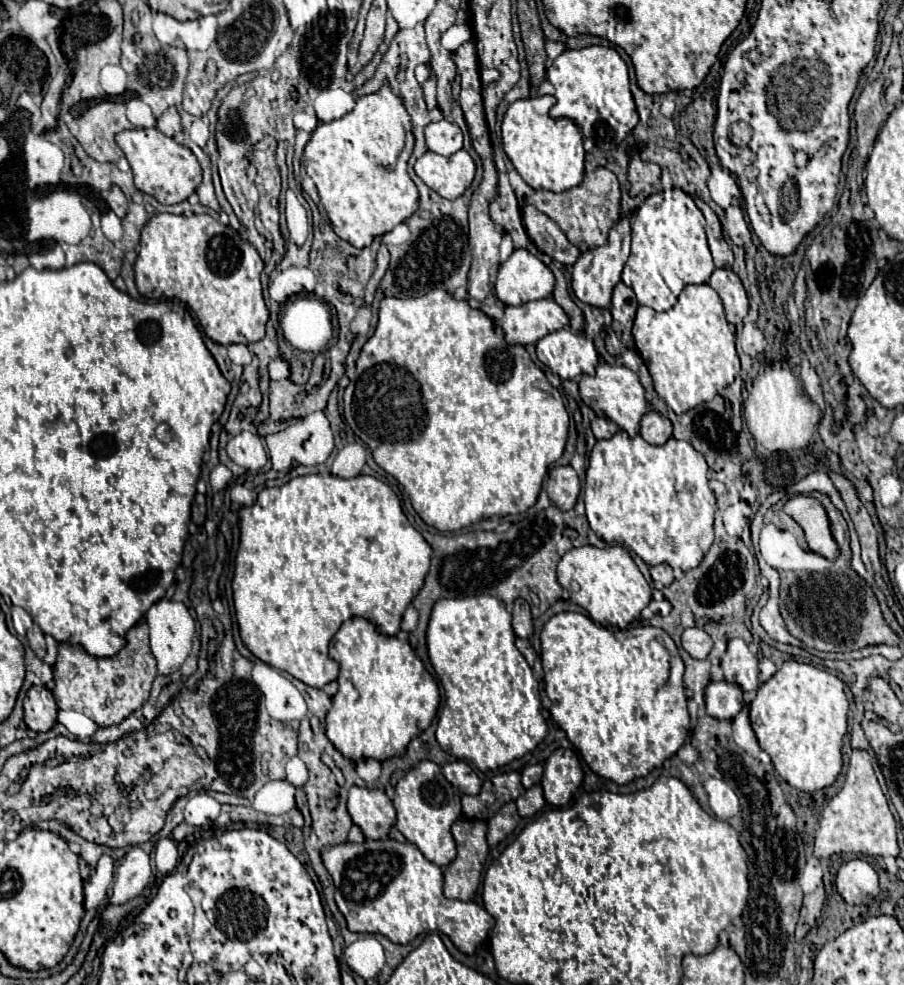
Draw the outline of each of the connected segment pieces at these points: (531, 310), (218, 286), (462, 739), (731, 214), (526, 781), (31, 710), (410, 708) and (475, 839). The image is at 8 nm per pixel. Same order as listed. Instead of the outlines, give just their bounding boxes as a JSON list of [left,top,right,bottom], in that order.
[[493,296,569,344],[133,214,269,346],[427,594,545,772],[725,206,751,246],[521,766,543,788],[25,686,57,732],[325,618,439,762],[443,818,489,902]]

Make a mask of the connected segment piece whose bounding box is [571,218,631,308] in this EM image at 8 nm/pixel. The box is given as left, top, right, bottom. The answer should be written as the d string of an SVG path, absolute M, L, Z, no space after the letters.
M621 218L619 224L611 230L609 234L609 244L601 246L597 250L589 250L583 252L579 256L579 260L575 262L573 270L571 270L571 288L575 292L575 296L589 306L597 306L597 308L607 308L611 304L611 294L613 288L617 286L617 282L621 280L621 272L627 264L629 258L629 244L631 244L631 226L629 226L629 218Z

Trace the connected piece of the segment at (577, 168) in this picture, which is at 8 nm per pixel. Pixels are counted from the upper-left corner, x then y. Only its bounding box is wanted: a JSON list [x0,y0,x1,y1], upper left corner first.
[501,96,583,192]

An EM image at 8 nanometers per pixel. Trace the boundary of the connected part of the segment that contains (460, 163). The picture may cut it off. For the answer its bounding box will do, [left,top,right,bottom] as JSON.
[415,150,475,200]

